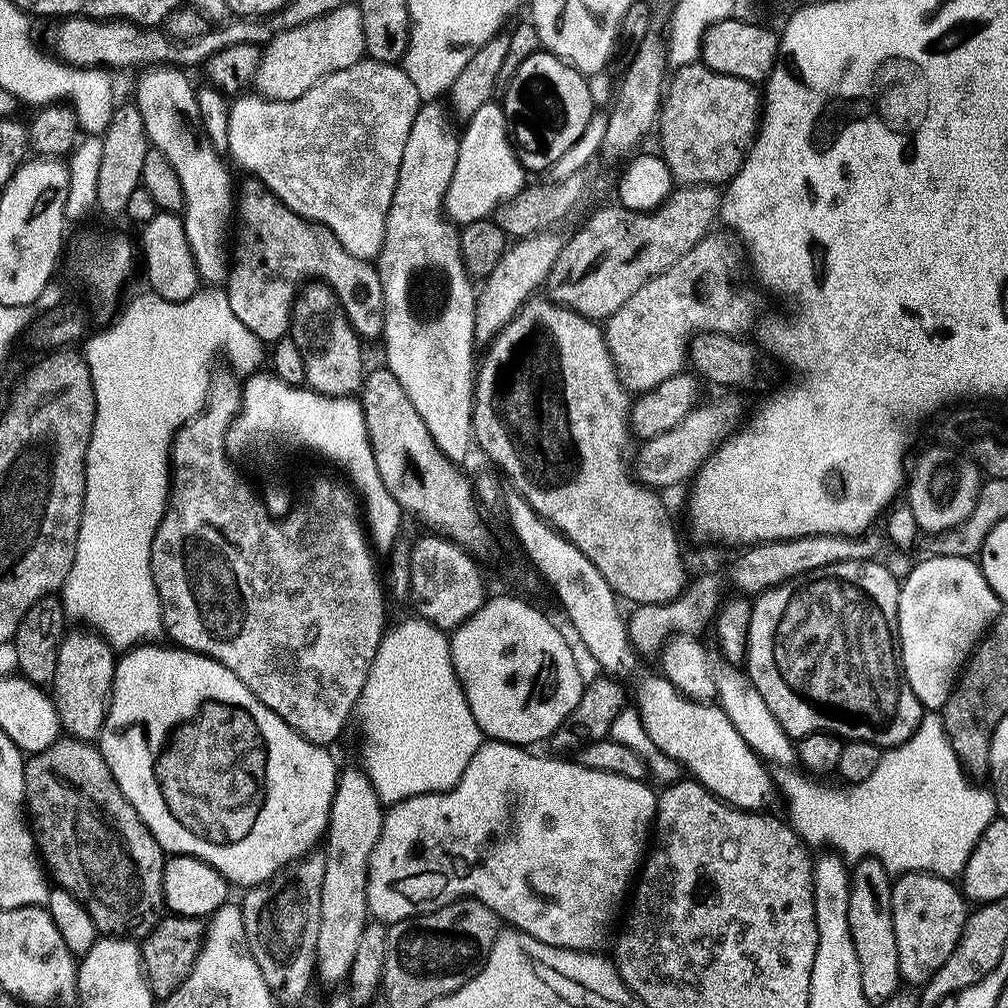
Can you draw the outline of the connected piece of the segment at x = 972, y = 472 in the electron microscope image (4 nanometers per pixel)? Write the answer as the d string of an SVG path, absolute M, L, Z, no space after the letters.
M955 447L948 448L928 448L916 460L916 465L911 465L910 475L906 480L906 503L910 510L914 510L914 522L918 522L921 533L935 534L945 532L947 528L958 526L970 518L974 506L978 502L980 485L982 483L982 473L976 461L969 458L965 453Z

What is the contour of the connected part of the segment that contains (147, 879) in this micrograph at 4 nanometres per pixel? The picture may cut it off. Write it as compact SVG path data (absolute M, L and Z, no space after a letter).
M65 735L53 742L53 744L41 752L33 752L24 761L24 803L26 805L27 815L30 817L30 827L32 835L36 841L38 855L46 869L47 875L55 883L72 892L80 900L93 919L97 933L103 934L108 938L143 938L148 936L154 930L154 926L165 915L166 905L164 903L164 861L166 853L161 848L160 843L150 834L148 827L142 822L138 810L122 794L118 782L114 782L114 774L108 765L108 756L100 753L96 749L95 743L87 740L76 740L74 737Z

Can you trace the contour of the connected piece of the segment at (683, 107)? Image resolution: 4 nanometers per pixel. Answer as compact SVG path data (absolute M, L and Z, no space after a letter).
M702 62L696 64L684 64L680 69L671 73L667 81L664 98L660 105L660 115L658 117L658 132L660 128L660 148L659 155L663 156L666 166L670 170L673 181L680 186L724 186L732 177L738 174L738 170L744 164L744 158L748 154L749 148L752 147L752 141L755 140L758 131L758 125L762 117L762 92L757 85L751 84L748 80L734 78L730 74L718 74L710 70Z

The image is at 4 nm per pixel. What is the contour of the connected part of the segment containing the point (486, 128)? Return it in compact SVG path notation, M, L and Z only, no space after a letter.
M491 100L482 106L465 128L454 177L447 187L443 203L447 217L449 214L460 226L487 219L498 204L520 192L526 183L526 173L507 133L504 109L497 101Z

